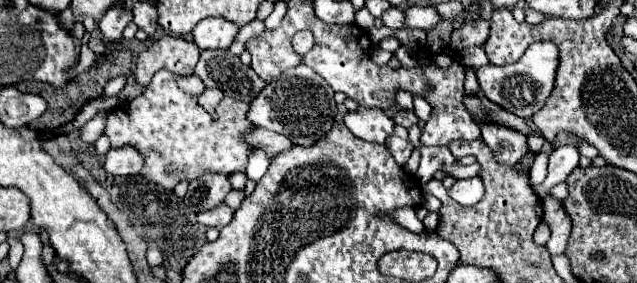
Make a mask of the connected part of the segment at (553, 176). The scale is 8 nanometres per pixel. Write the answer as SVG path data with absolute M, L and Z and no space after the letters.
M563 145L553 149L551 157L549 157L549 173L547 179L539 185L535 185L535 193L539 197L543 197L545 193L549 193L557 183L563 183L565 177L579 165L579 149L575 145Z

